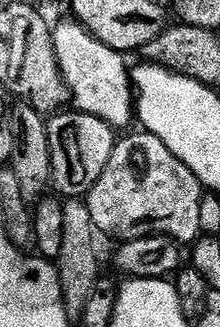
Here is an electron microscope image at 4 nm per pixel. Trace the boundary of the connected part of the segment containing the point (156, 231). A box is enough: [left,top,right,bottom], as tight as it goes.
[85,133,203,245]

